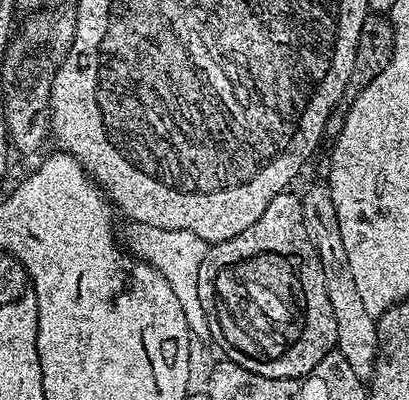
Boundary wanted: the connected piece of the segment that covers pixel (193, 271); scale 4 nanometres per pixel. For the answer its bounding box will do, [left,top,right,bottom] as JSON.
[120,220,214,348]

